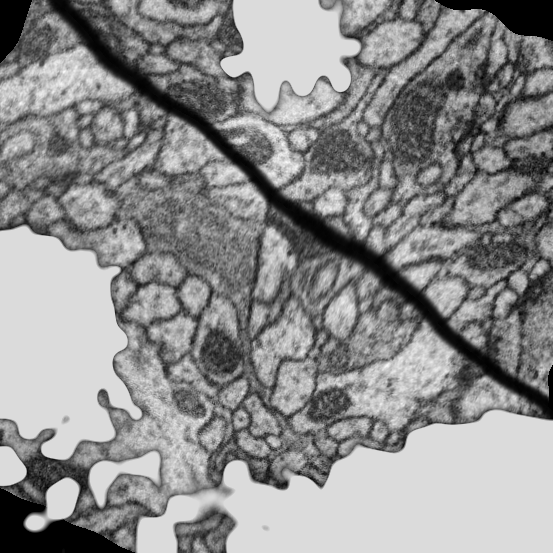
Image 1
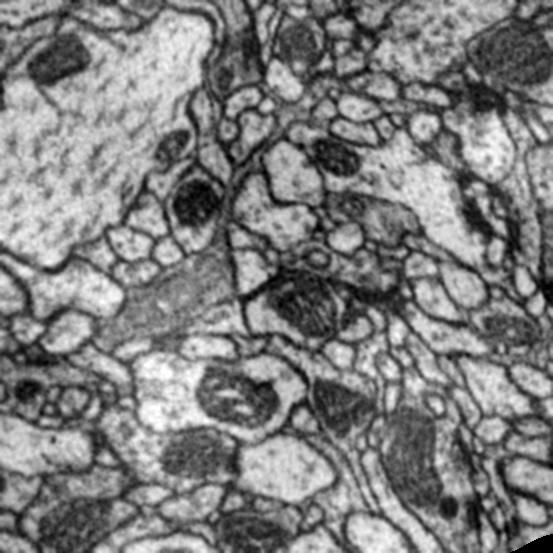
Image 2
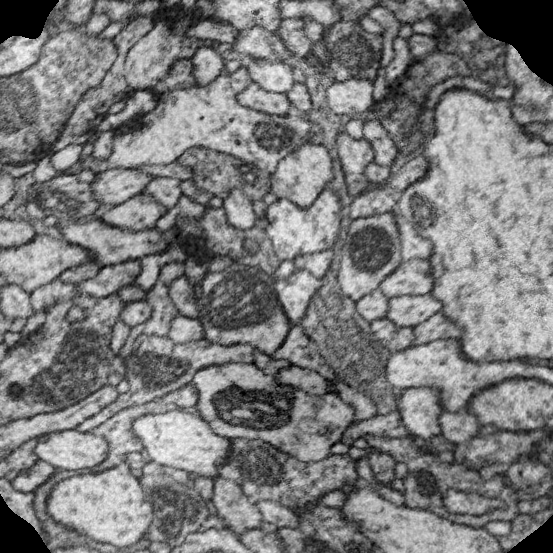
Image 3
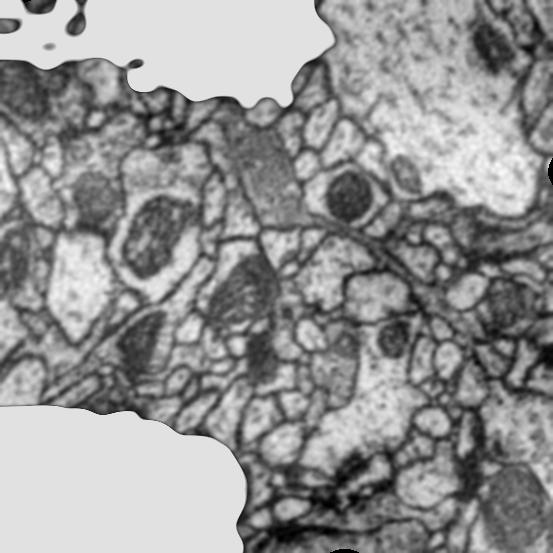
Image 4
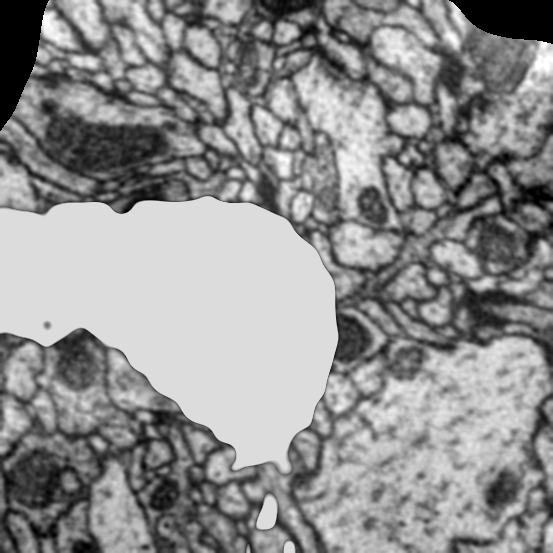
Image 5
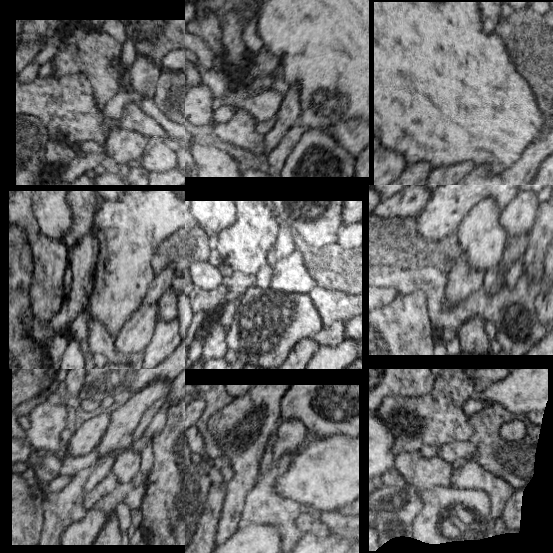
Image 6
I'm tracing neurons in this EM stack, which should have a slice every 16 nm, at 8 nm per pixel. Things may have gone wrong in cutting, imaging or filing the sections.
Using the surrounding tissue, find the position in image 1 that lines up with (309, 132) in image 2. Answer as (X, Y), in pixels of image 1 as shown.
(308, 424)

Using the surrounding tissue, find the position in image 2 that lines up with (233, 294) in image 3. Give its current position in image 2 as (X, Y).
(312, 301)

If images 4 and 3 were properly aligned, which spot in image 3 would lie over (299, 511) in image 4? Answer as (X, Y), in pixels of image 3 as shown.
(68, 151)

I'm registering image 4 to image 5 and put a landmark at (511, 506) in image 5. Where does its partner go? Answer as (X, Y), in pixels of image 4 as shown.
(498, 29)

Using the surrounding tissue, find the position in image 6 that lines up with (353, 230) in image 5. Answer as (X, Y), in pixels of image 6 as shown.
(201, 210)

